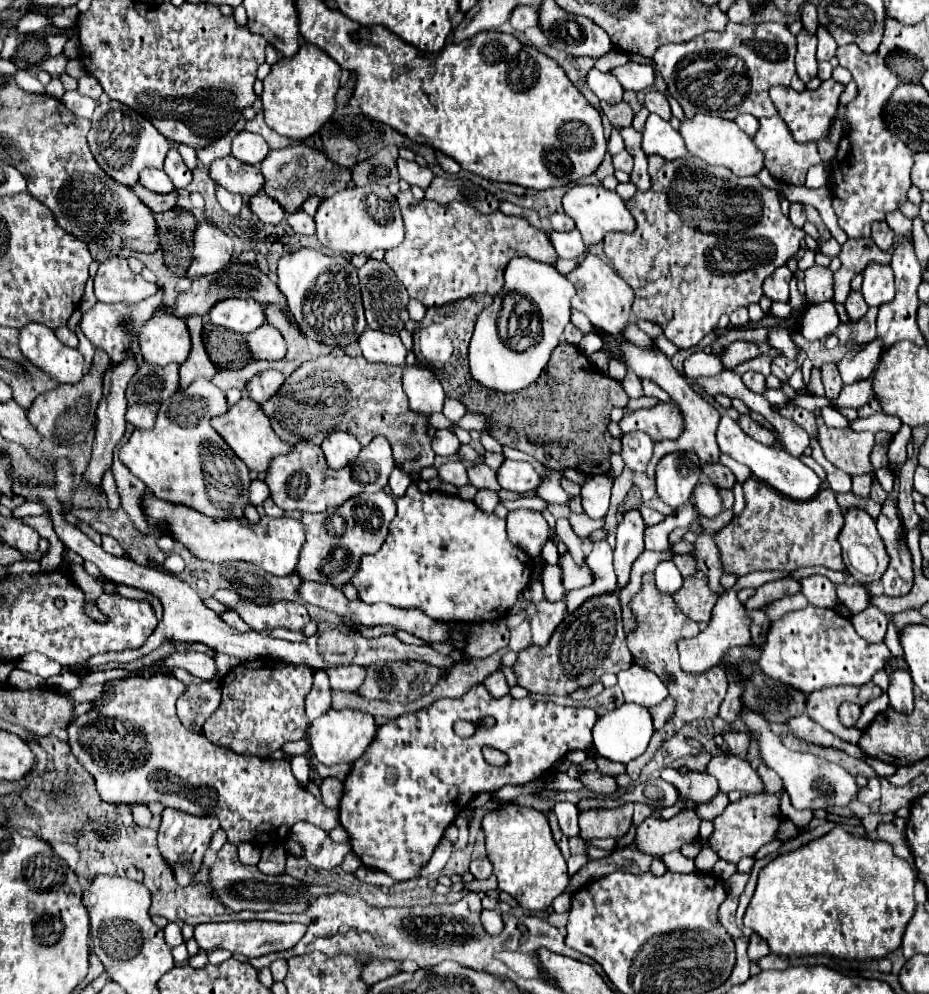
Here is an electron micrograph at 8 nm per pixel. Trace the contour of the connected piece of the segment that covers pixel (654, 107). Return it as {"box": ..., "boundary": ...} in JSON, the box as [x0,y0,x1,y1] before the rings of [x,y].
{"box":[645,90,671,120],"boundary":[[[651,90],[647,92],[645,96],[645,108],[653,114],[659,114],[663,120],[669,120],[671,118],[671,108],[669,108],[669,100],[665,98],[663,92],[657,92],[657,90]]]}

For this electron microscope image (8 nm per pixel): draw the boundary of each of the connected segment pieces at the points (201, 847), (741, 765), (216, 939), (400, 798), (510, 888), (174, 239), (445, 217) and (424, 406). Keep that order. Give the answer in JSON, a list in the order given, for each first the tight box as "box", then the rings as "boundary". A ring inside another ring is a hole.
[{"box":[159,808,219,886],"boundary":[[[165,808],[163,810],[163,822],[159,828],[159,850],[163,854],[163,858],[171,864],[177,882],[181,886],[187,886],[193,880],[193,874],[199,870],[201,860],[205,850],[209,848],[211,836],[215,830],[219,830],[219,820],[215,816],[193,816],[187,812],[179,812],[175,808]]]},{"box":[707,754,763,794],"boundary":[[[733,754],[711,758],[707,766],[707,774],[719,780],[721,792],[731,792],[731,790],[739,790],[745,794],[763,792],[763,782],[757,770],[745,758],[739,758]]]},{"box":[195,922,303,958],"boundary":[[[215,922],[195,926],[195,940],[201,950],[229,950],[245,958],[257,958],[271,952],[283,952],[293,948],[303,938],[303,924],[279,924],[279,922]]]},{"box":[339,684,597,880],"boundary":[[[477,684],[461,698],[443,698],[419,712],[389,720],[377,730],[375,748],[371,748],[363,760],[357,760],[351,774],[345,778],[345,790],[339,804],[339,822],[349,834],[351,850],[365,866],[377,868],[393,880],[419,878],[419,872],[429,864],[437,844],[441,842],[445,828],[453,824],[457,814],[467,808],[475,796],[491,794],[505,784],[525,786],[555,774],[559,760],[563,760],[569,752],[587,752],[593,748],[591,728],[597,718],[597,712],[585,706],[559,706],[555,702],[535,700],[533,696],[513,698],[511,694],[493,698],[483,684]],[[487,716],[495,718],[495,726],[481,726],[481,720]],[[457,720],[469,720],[475,724],[471,738],[459,738],[453,732],[453,724]],[[483,746],[505,752],[509,756],[509,764],[501,768],[489,766],[481,754]]]},{"box":[483,804,571,912],"boundary":[[[505,804],[503,808],[485,814],[483,832],[487,840],[487,858],[493,864],[499,890],[511,894],[519,906],[531,912],[541,912],[551,906],[553,898],[565,892],[571,878],[543,812]]]},{"box":[157,208,197,276],"boundary":[[[181,208],[169,210],[157,214],[157,224],[167,268],[177,276],[185,276],[193,258],[193,230],[197,228],[195,216]]]},{"box":[387,192,557,308],"boundary":[[[399,192],[397,202],[405,220],[407,240],[399,248],[387,250],[387,264],[405,284],[409,296],[425,308],[435,308],[479,292],[499,294],[503,270],[515,256],[531,256],[533,260],[549,264],[557,260],[547,234],[539,232],[525,218],[505,216],[499,210],[481,214],[461,202],[443,206],[427,198],[415,200],[411,192]]]},{"box":[403,366,445,416],"boundary":[[[409,366],[403,370],[403,390],[409,398],[409,408],[415,414],[431,416],[443,410],[445,392],[437,376],[421,366]]]}]

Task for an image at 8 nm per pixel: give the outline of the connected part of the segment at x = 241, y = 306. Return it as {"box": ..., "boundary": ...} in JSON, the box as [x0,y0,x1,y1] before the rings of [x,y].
{"box":[209,298,265,334],"boundary":[[[227,298],[217,302],[209,316],[213,324],[231,328],[239,334],[249,334],[265,324],[265,304],[251,298]]]}

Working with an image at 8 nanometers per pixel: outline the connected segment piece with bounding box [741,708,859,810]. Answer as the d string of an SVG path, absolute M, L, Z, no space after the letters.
M743 708L741 718L751 730L755 730L759 734L761 758L769 768L773 768L781 776L781 780L785 784L785 790L791 796L791 802L793 802L795 808L817 810L817 808L829 808L829 806L847 806L857 796L859 786L857 786L853 774L849 774L845 768L841 768L833 762L827 762L825 758L819 758L811 752L791 752L771 732L769 722L763 720L763 716L757 716L755 712L749 712L747 708Z

